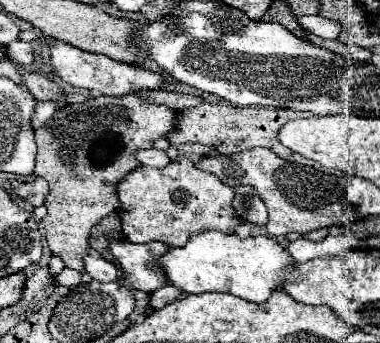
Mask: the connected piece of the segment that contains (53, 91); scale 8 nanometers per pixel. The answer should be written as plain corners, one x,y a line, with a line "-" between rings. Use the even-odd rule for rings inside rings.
35,72
25,74
25,86
35,96
35,100
49,100
49,102
55,102
57,106
67,104
59,86
55,82
51,82
47,76
41,76

